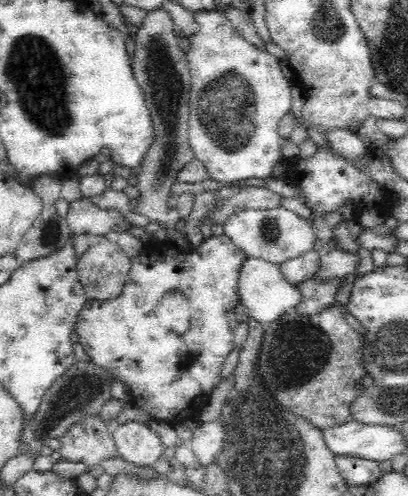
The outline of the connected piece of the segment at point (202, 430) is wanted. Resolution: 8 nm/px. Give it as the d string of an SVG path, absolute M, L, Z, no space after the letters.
M204 422L192 432L188 445L202 466L208 466L222 448L225 432L220 423Z

